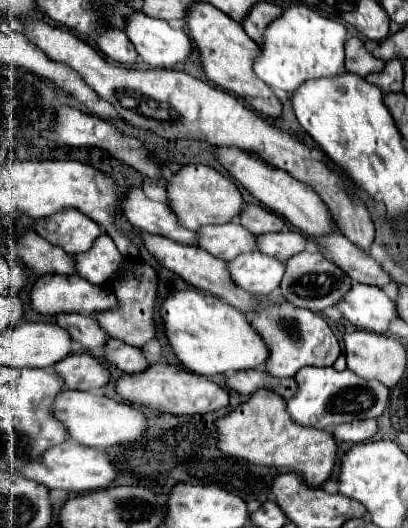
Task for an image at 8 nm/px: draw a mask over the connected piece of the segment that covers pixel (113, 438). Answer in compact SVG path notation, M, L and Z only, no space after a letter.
M61 391L55 397L51 409L55 419L59 419L65 425L69 439L87 447L105 449L119 443L131 443L147 429L145 415L139 409L131 407L131 403L109 399L105 395L93 395L87 391Z

